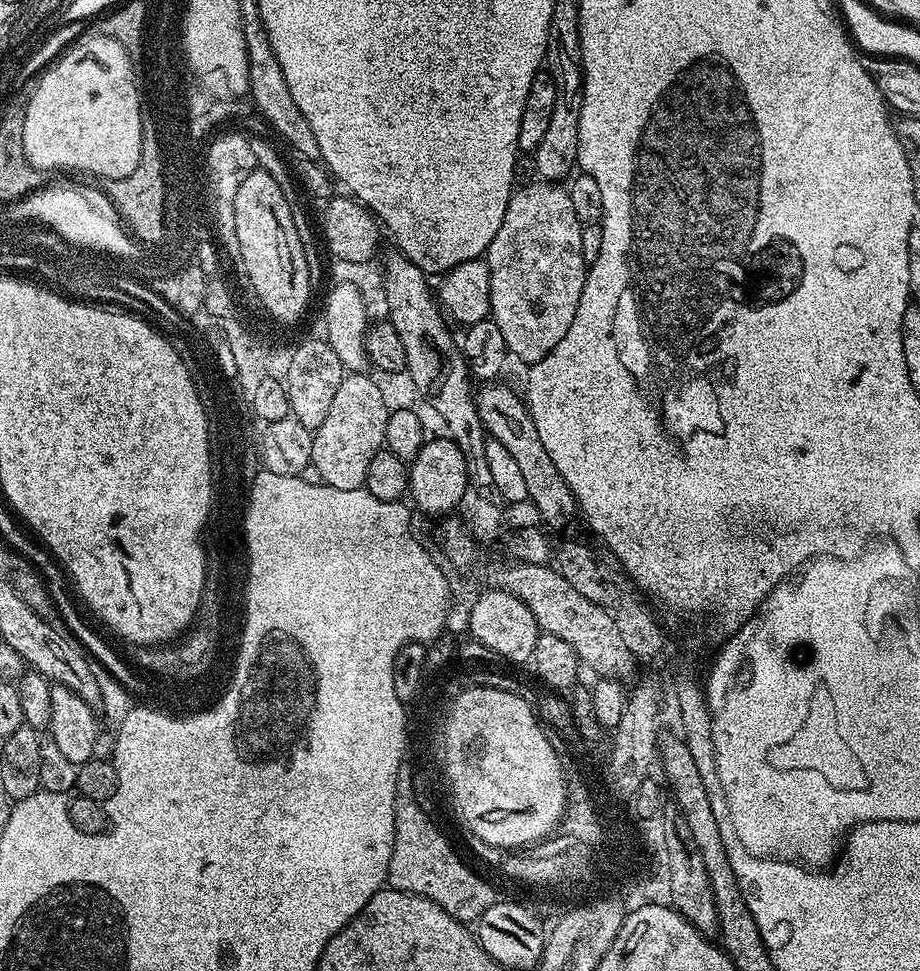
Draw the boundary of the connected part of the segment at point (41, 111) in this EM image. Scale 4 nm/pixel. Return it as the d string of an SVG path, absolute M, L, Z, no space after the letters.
M93 34L80 36L59 59L39 73L36 89L25 103L25 120L19 143L33 167L44 174L55 168L73 168L76 172L93 172L104 180L126 178L126 174L133 172L142 151L143 118L142 88L137 71L128 69L131 63L126 49L114 42L114 38Z

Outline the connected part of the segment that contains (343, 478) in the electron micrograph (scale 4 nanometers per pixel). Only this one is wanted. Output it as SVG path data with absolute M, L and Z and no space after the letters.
M368 374L345 375L331 399L330 412L312 437L311 463L318 467L323 483L338 490L358 490L366 482L370 461L384 447L389 410L382 402L381 391Z

